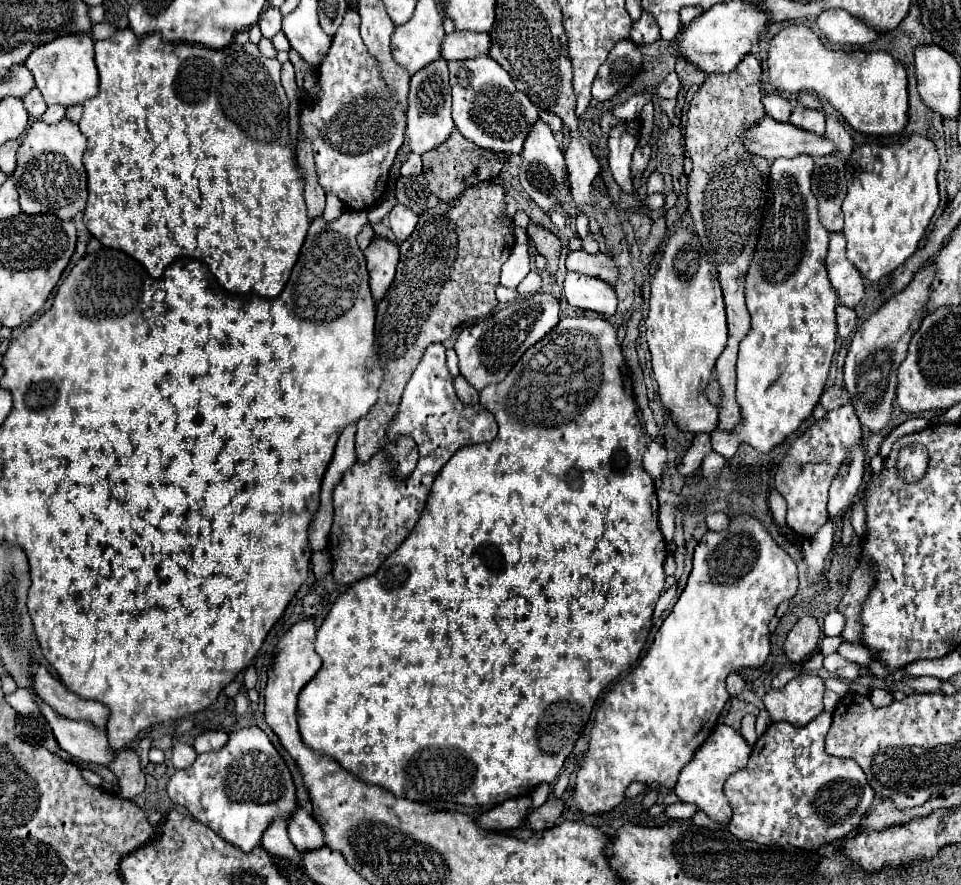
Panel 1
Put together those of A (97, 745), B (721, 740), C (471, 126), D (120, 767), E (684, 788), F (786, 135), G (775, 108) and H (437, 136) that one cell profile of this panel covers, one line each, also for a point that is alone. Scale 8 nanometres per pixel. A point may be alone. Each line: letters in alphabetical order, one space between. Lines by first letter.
A
B E
C
D
F
G
H

